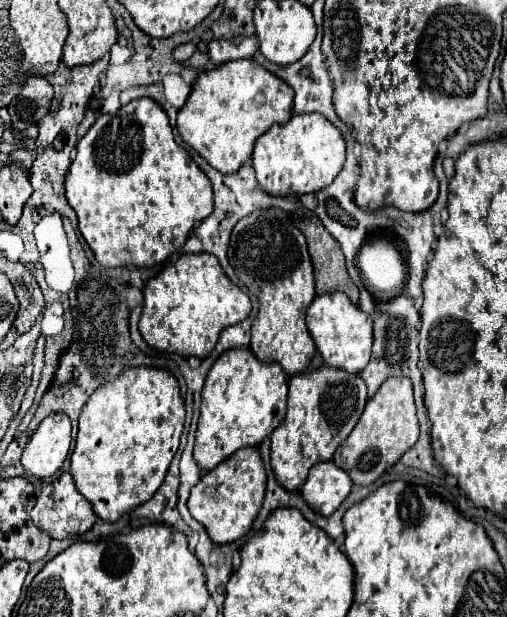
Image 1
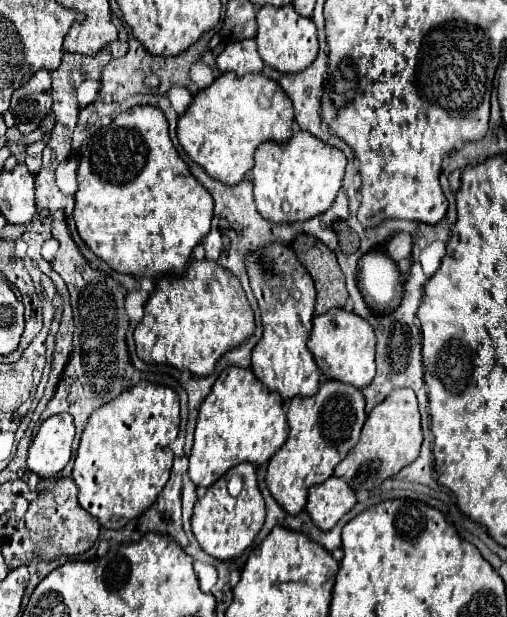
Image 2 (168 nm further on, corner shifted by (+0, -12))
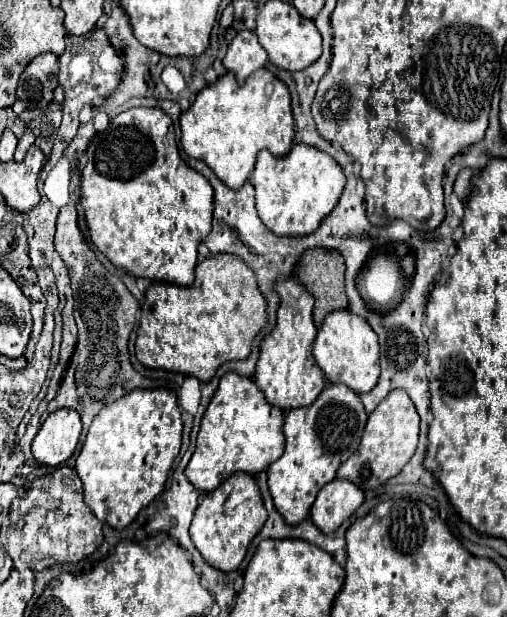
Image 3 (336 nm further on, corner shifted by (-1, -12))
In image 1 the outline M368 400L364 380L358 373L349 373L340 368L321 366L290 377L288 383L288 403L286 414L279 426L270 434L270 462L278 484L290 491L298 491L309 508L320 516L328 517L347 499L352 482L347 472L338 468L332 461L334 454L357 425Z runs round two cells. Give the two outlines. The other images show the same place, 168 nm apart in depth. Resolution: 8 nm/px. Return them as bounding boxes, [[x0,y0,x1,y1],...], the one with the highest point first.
[[270,365,367,492],[300,461,354,517]]

